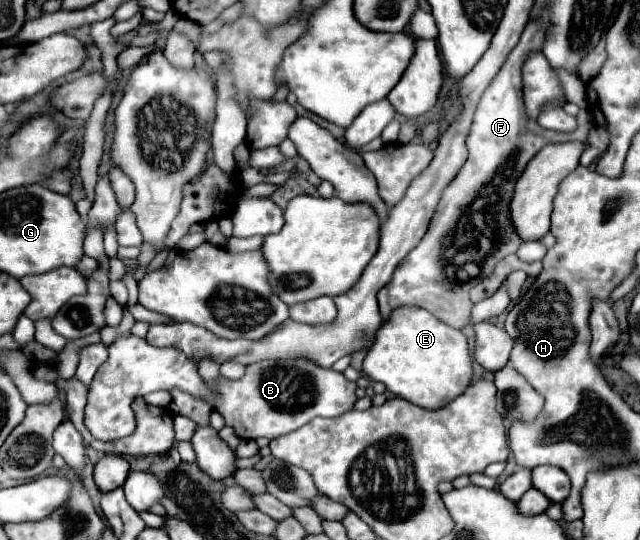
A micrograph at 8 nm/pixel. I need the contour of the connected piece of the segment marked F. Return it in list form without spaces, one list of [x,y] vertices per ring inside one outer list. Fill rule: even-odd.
[[[546,19],[526,25],[518,45],[512,49],[506,63],[480,97],[470,133],[466,137],[468,159],[464,167],[458,171],[458,175],[450,181],[450,185],[442,191],[442,197],[422,241],[406,255],[406,259],[402,259],[392,279],[378,291],[382,317],[388,317],[390,311],[394,311],[400,305],[424,307],[426,293],[440,293],[434,297],[434,301],[432,297],[428,297],[430,313],[438,321],[454,329],[464,329],[466,325],[470,325],[470,289],[482,279],[484,273],[490,273],[502,257],[506,257],[508,253],[516,253],[518,245],[522,243],[522,239],[516,235],[510,223],[508,213],[508,203],[516,179],[524,171],[526,163],[534,157],[534,153],[538,153],[544,145],[586,139],[592,127],[592,115],[586,109],[578,113],[578,131],[570,135],[546,131],[536,121],[526,117],[522,101],[520,67],[530,51],[542,49],[544,29]],[[528,127],[532,127],[532,131],[528,131]],[[466,215],[470,215],[470,227],[456,227],[460,217]],[[466,263],[470,263],[470,275],[464,269]]]

